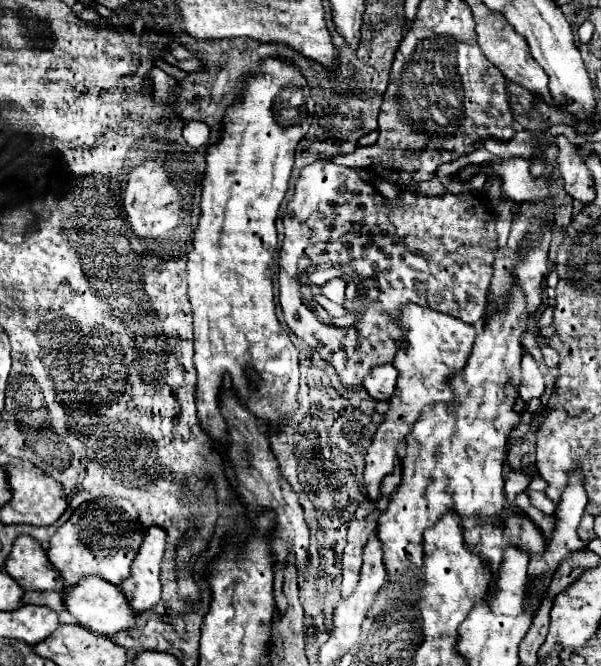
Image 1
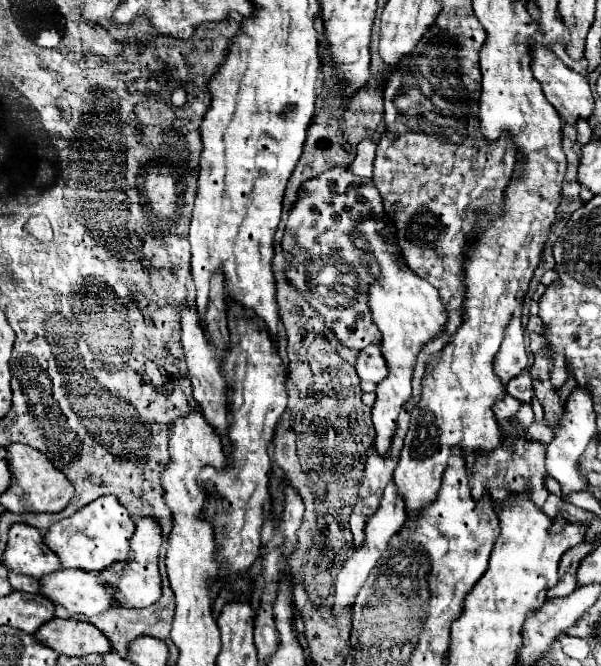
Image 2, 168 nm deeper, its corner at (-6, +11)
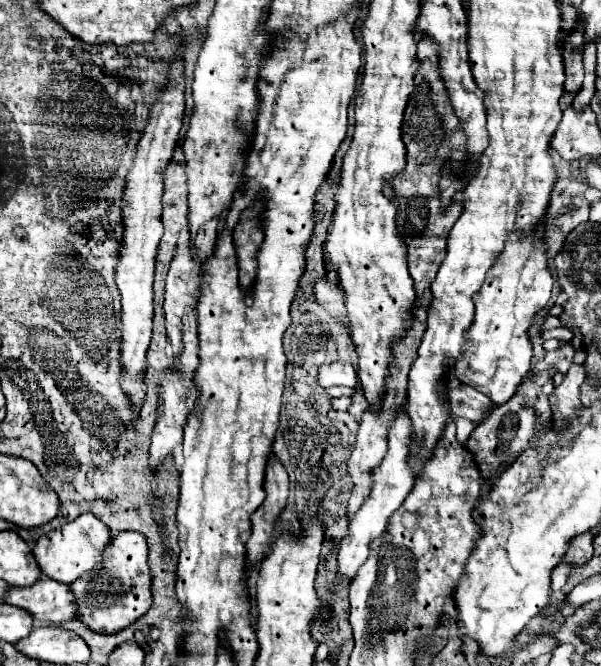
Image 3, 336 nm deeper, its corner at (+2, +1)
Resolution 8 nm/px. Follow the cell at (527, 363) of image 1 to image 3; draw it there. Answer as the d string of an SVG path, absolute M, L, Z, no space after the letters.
M537 229L531 233L507 233L505 249L489 269L481 295L477 297L475 319L465 333L465 343L455 361L457 381L487 395L495 407L507 403L531 373L533 347L529 329L535 313L551 299L551 289L553 275L547 265L547 243L543 235Z

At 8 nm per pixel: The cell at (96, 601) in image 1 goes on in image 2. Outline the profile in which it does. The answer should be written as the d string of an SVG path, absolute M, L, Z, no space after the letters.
M59 569L49 577L41 577L41 593L53 603L63 605L69 613L85 617L99 615L117 605L97 573L83 569Z

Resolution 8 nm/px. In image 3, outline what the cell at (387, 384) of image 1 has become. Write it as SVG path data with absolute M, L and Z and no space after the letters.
M323 363L317 369L317 383L321 387L331 387L331 385L343 385L343 387L355 387L357 375L353 365L349 363Z

